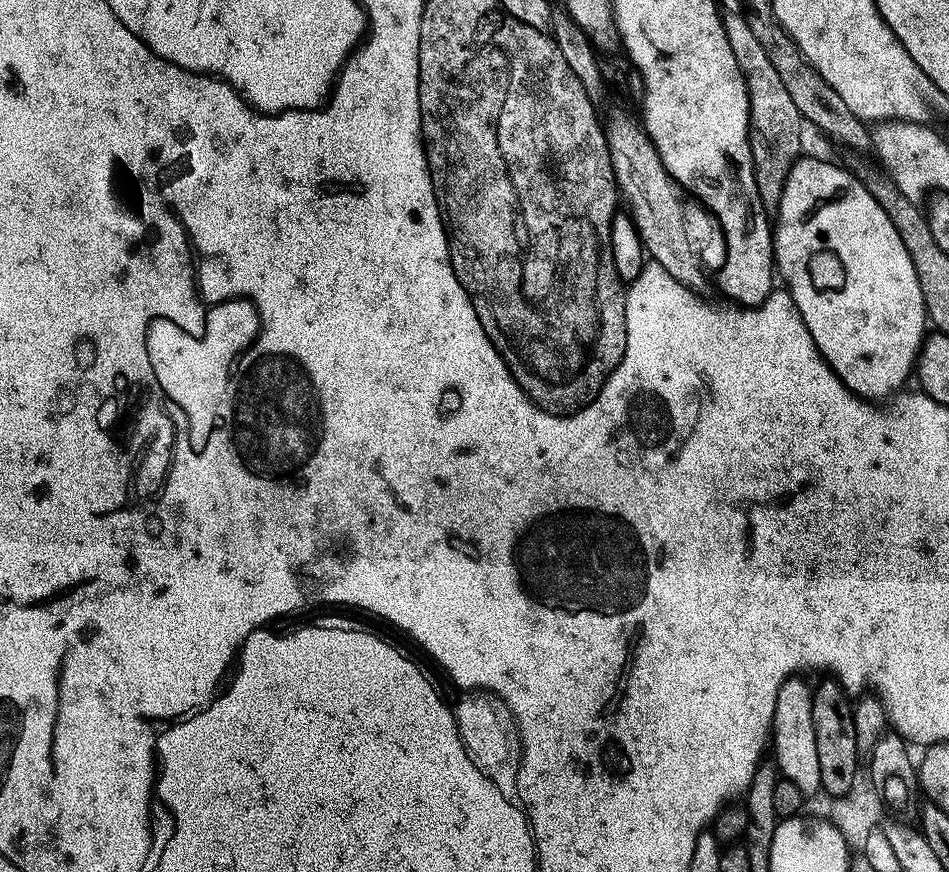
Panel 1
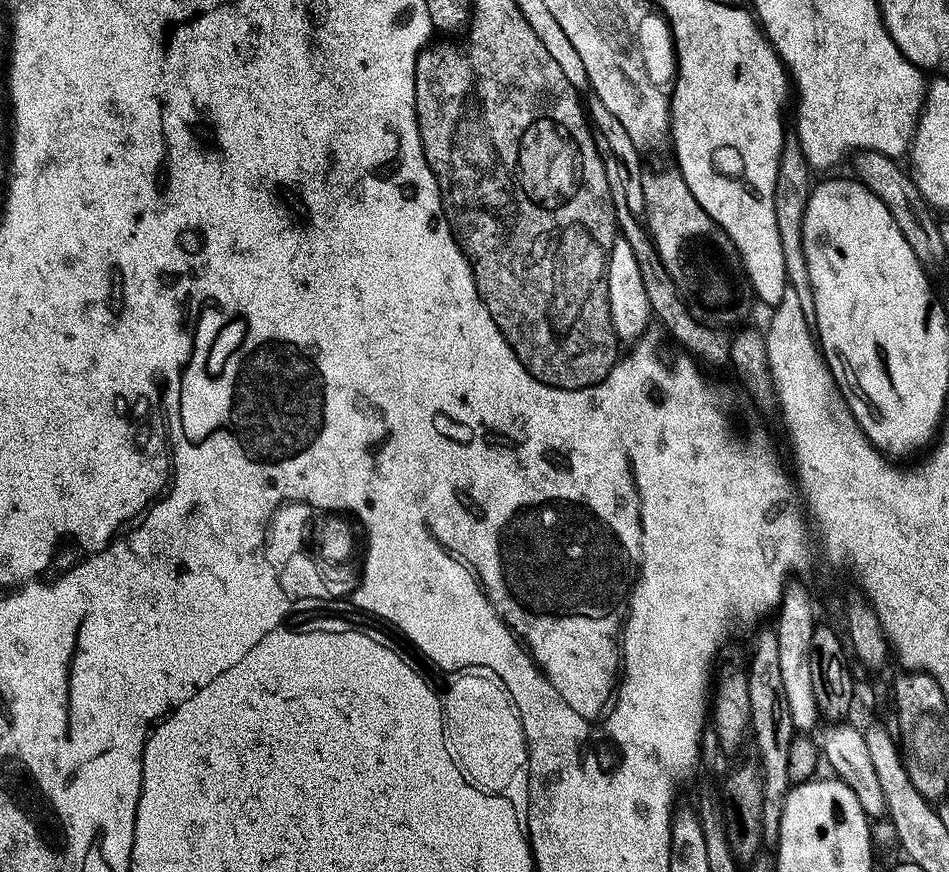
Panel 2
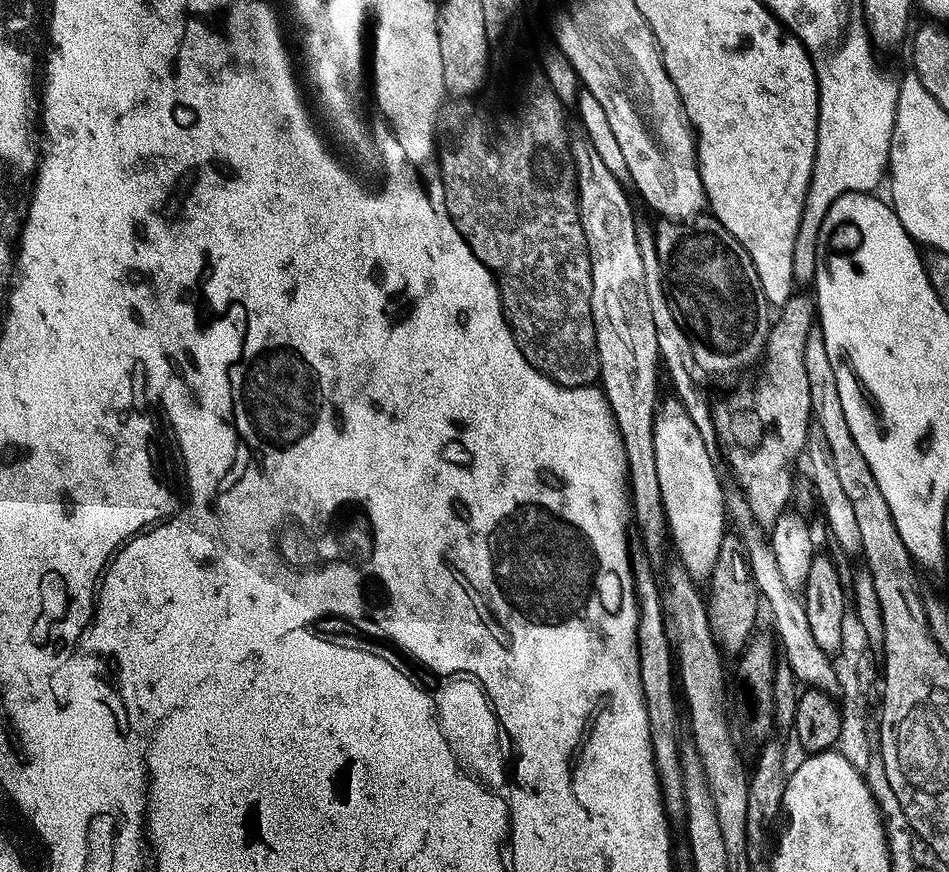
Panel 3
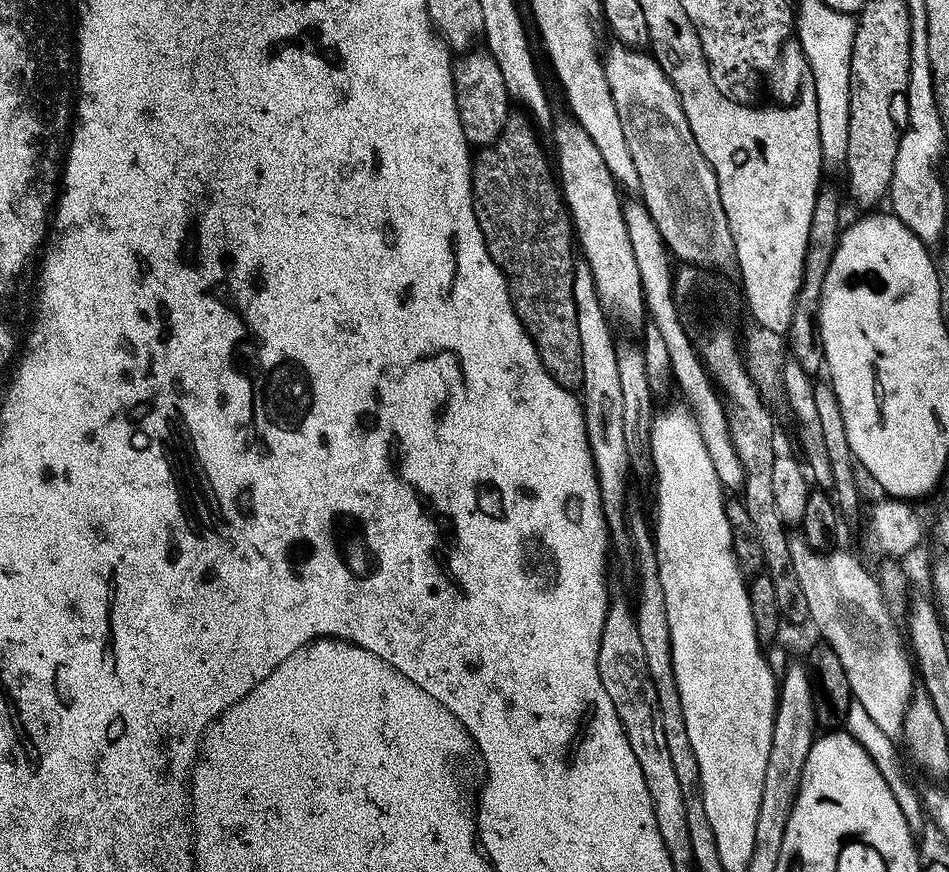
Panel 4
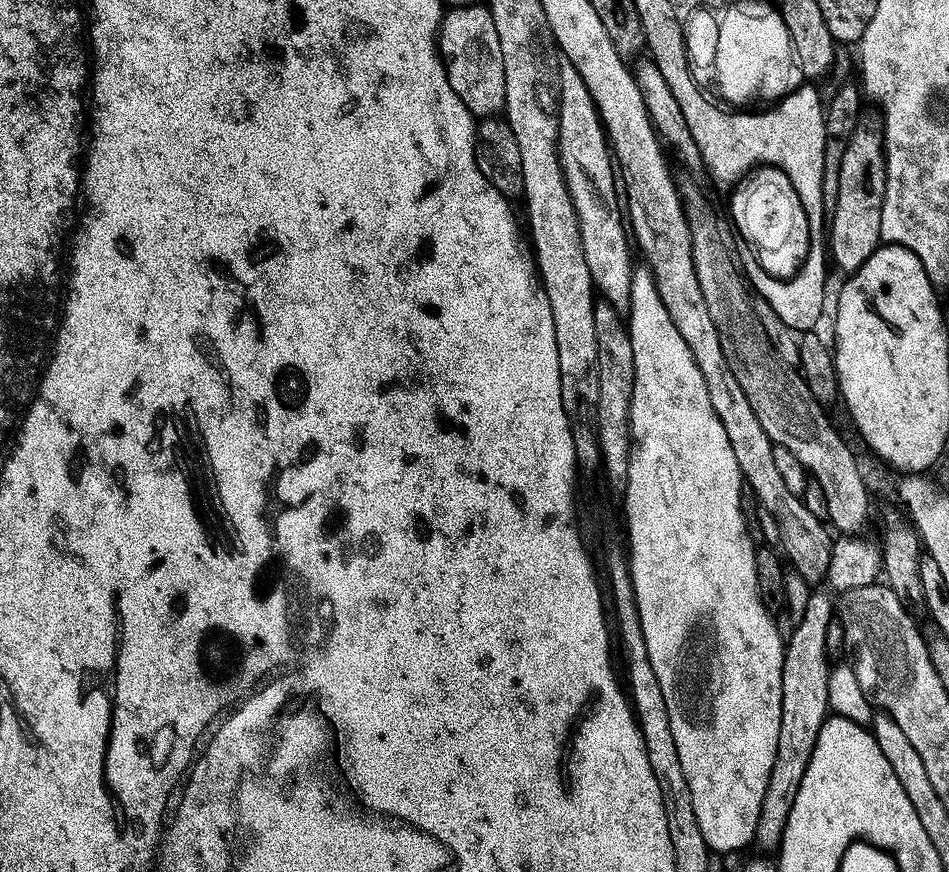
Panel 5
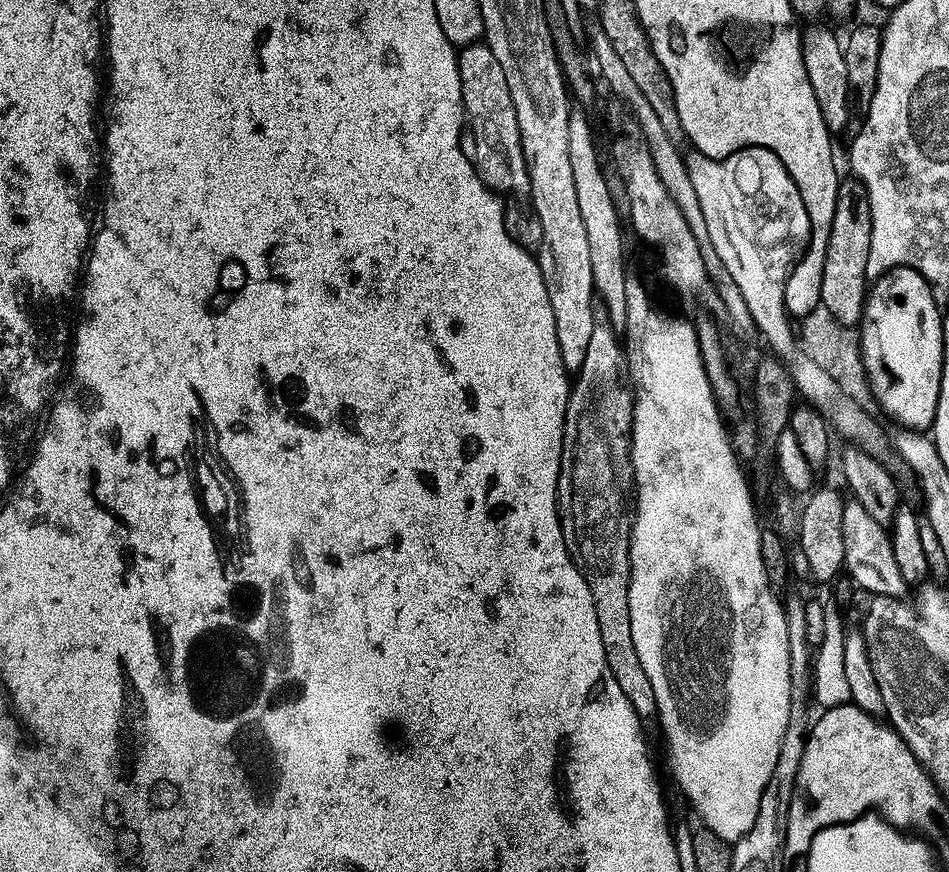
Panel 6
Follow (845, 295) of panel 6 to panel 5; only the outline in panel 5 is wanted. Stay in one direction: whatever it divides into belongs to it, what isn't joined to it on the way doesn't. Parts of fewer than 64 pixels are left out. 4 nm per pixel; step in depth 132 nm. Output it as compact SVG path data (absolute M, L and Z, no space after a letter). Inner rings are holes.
M857 127L856 132L850 138L850 142L846 146L846 154L842 154L842 166L838 170L838 202L834 202L834 210L830 213L830 231L826 236L826 248L830 253L830 260L835 267L840 268L845 274L856 272L866 262L866 258L870 258L870 254L874 254L874 250L881 247L880 227L882 226L882 202L886 194L886 162L884 161L884 138L879 131L876 132L872 128Z

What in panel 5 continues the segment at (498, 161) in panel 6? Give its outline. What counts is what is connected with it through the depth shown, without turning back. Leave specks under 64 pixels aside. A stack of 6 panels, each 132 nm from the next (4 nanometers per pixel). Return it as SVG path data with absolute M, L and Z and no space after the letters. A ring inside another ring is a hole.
M470 2L461 8L448 8L440 17L438 51L454 94L458 94L473 117L495 117L503 113L506 74L502 62L502 46L498 42L494 18L487 6Z

